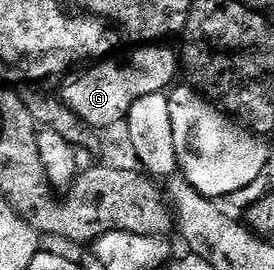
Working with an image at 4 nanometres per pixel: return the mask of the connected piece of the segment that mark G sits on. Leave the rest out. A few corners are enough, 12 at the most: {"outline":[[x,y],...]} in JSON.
{"outline":[[165,42],[78,71],[61,101],[98,130],[168,93],[183,65]]}

